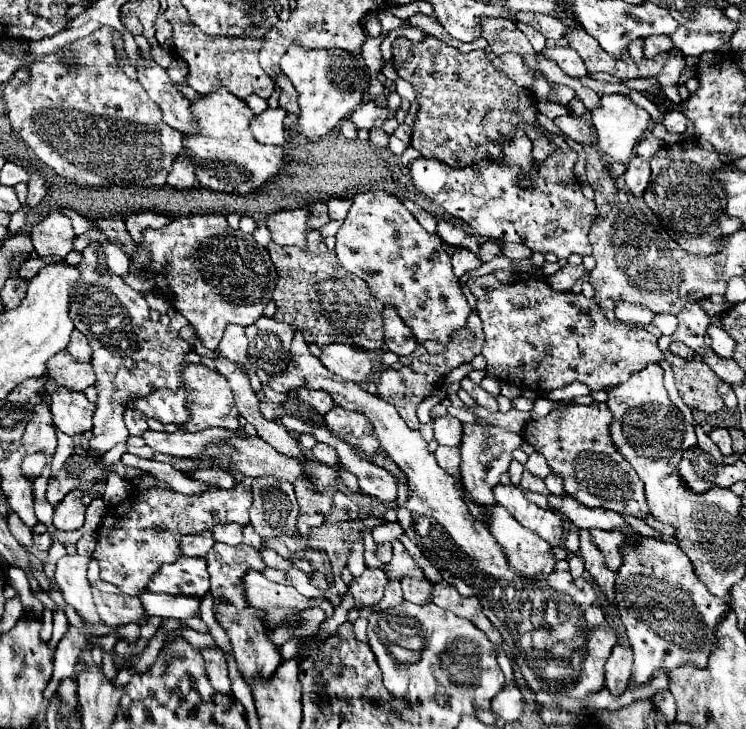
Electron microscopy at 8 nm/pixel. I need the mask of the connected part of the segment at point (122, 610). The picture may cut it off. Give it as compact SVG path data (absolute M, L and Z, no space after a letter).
M101 579L91 583L91 591L93 591L95 607L97 607L103 623L117 627L117 625L127 625L127 623L145 623L147 621L147 617L143 615L139 597L125 595L115 585L105 583Z

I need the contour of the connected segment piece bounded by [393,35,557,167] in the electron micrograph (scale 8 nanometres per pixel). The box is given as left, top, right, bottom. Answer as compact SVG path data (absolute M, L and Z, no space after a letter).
M427 35L423 43L413 45L411 41L399 37L393 45L393 67L399 77L409 81L417 93L419 101L419 115L413 127L413 141L411 145L421 151L423 157L435 157L451 167L457 165L471 165L481 159L497 159L501 157L503 145L507 145L507 137L513 133L513 129L523 127L527 135L533 139L533 157L537 161L543 161L551 153L557 151L557 147L539 133L539 123L537 123L537 107L535 107L535 97L529 89L517 87L503 71L495 69L493 63L487 59L487 53L483 49L471 51L471 53L461 53L443 41Z

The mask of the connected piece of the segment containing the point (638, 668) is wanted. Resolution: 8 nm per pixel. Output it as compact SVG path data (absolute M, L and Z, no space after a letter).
M637 535L637 543L631 543L629 549L623 549L623 565L617 571L615 593L619 601L619 615L623 619L635 657L631 673L631 681L635 681L635 685L651 681L659 669L669 671L685 661L693 661L697 667L707 665L707 657L715 647L715 629L727 615L729 607L719 597L711 595L709 589L695 577L689 557L677 545Z

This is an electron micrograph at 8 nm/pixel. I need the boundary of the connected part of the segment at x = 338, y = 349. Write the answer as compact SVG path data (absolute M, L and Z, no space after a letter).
M347 343L323 345L319 361L331 373L355 383L365 383L367 377L373 373L373 363L369 359L369 353L351 349L351 345Z

